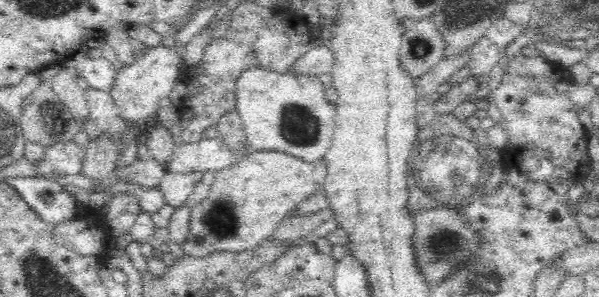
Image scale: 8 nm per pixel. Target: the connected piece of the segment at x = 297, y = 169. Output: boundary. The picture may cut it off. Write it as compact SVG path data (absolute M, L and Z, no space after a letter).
M253 150L234 166L215 173L208 196L191 208L189 239L181 248L186 256L204 257L222 250L240 252L263 243L298 204L323 190L326 179L325 160L312 162L278 150Z

